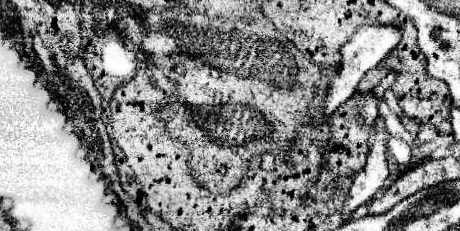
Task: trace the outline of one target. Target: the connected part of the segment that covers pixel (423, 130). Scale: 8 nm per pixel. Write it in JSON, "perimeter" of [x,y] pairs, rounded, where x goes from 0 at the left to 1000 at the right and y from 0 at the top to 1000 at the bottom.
{"perimeter":[[[935,537],[913,541],[907,584],[909,628],[917,641],[926,619],[935,615],[948,589],[950,567]]]}

